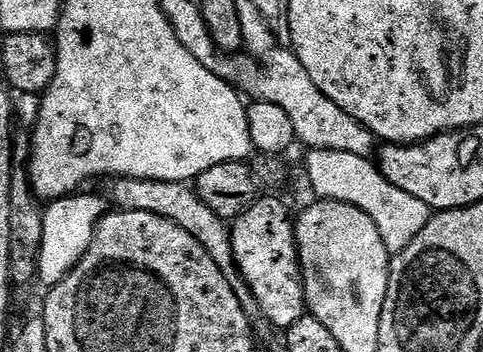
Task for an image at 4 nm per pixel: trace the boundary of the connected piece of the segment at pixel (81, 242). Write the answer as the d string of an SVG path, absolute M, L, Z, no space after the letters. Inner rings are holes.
M76 194L66 199L56 199L46 204L43 213L43 247L39 250L41 279L47 285L54 285L67 275L89 249L95 236L95 229L105 214L104 200L95 195Z

